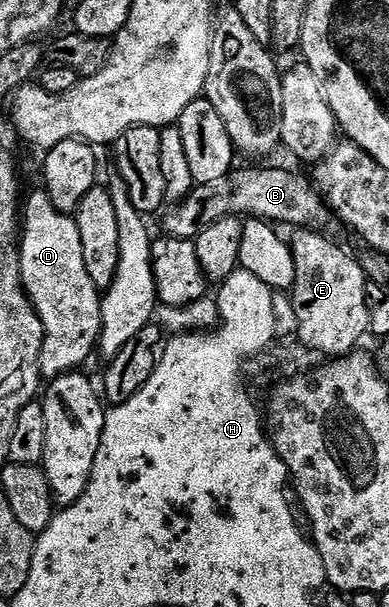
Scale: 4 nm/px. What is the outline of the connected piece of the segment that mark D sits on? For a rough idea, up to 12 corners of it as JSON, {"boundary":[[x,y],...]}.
{"boundary":[[25,199],[18,265],[47,381],[81,369],[100,289],[73,215]]}

